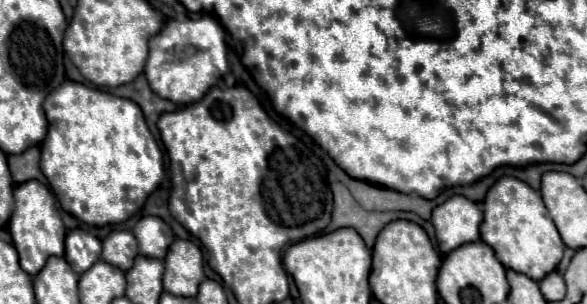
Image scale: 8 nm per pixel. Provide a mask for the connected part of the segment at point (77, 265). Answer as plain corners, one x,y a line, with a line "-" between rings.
82,229
68,231
64,259
68,259
68,265
78,275
88,271
100,259
100,251
102,251
102,243
94,235
90,235

